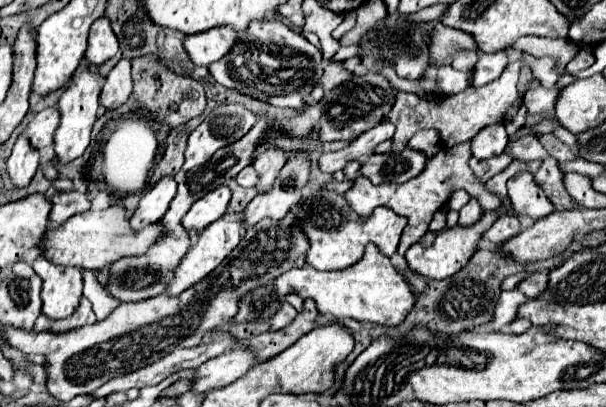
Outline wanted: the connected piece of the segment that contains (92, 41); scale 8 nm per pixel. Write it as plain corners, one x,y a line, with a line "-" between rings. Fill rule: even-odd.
99,17
89,31
89,47
85,51
85,59
91,67
99,67
107,59
111,59
119,51
117,37
111,31
111,23
105,17

